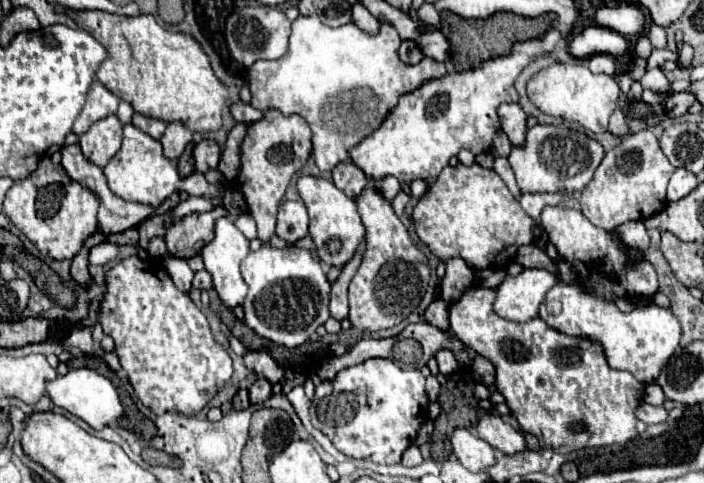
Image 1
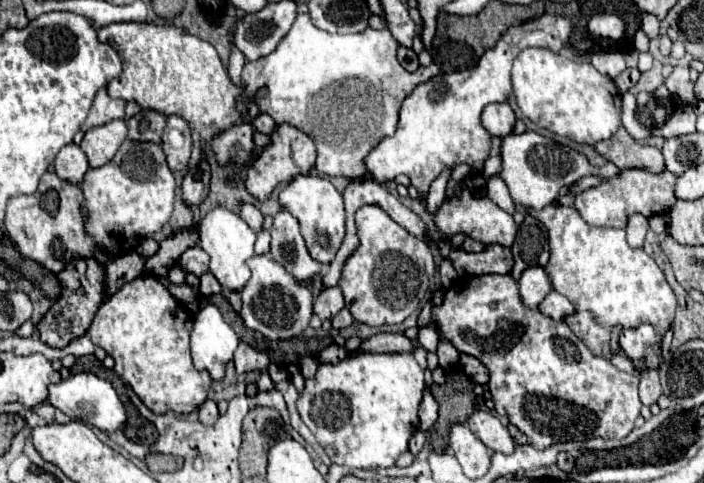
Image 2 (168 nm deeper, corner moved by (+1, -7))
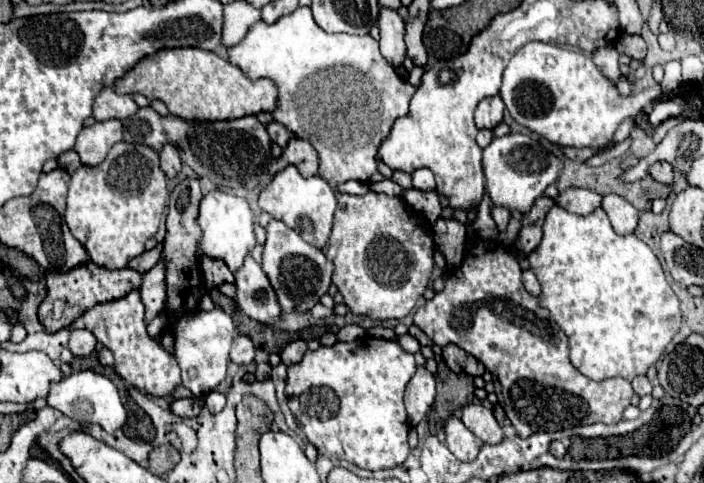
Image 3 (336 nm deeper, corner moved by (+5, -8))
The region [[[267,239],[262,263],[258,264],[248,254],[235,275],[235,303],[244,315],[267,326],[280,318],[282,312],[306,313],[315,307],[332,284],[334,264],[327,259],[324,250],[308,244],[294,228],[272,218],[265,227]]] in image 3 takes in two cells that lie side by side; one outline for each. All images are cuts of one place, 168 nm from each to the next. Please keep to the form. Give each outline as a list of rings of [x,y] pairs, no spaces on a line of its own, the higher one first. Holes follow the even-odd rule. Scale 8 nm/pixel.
[[[272,218],[265,227],[267,239],[264,245],[262,270],[276,292],[278,305],[285,313],[306,313],[315,307],[332,284],[334,264],[327,259],[324,250],[308,244],[294,228]]]
[[[248,254],[242,267],[233,275],[235,275],[233,287],[236,289],[235,303],[238,304],[238,308],[254,321],[273,326],[283,309],[277,303],[276,292],[273,291],[261,264]]]

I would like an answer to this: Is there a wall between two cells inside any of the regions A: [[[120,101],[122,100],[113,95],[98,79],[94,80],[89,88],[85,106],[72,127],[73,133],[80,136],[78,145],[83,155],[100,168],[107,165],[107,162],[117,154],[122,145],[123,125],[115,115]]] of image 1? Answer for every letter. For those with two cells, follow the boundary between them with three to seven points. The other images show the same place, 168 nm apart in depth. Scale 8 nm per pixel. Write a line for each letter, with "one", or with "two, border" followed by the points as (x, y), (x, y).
A: two, border (114, 114), (109, 114), (97, 120), (80, 136)

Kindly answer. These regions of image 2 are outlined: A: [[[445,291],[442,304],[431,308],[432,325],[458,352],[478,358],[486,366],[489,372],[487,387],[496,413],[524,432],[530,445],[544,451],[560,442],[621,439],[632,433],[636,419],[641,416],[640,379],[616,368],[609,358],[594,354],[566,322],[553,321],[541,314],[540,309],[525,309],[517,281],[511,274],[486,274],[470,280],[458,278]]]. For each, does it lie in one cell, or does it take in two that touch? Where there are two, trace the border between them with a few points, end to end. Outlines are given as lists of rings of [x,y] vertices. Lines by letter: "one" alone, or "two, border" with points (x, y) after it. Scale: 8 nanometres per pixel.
A: one

